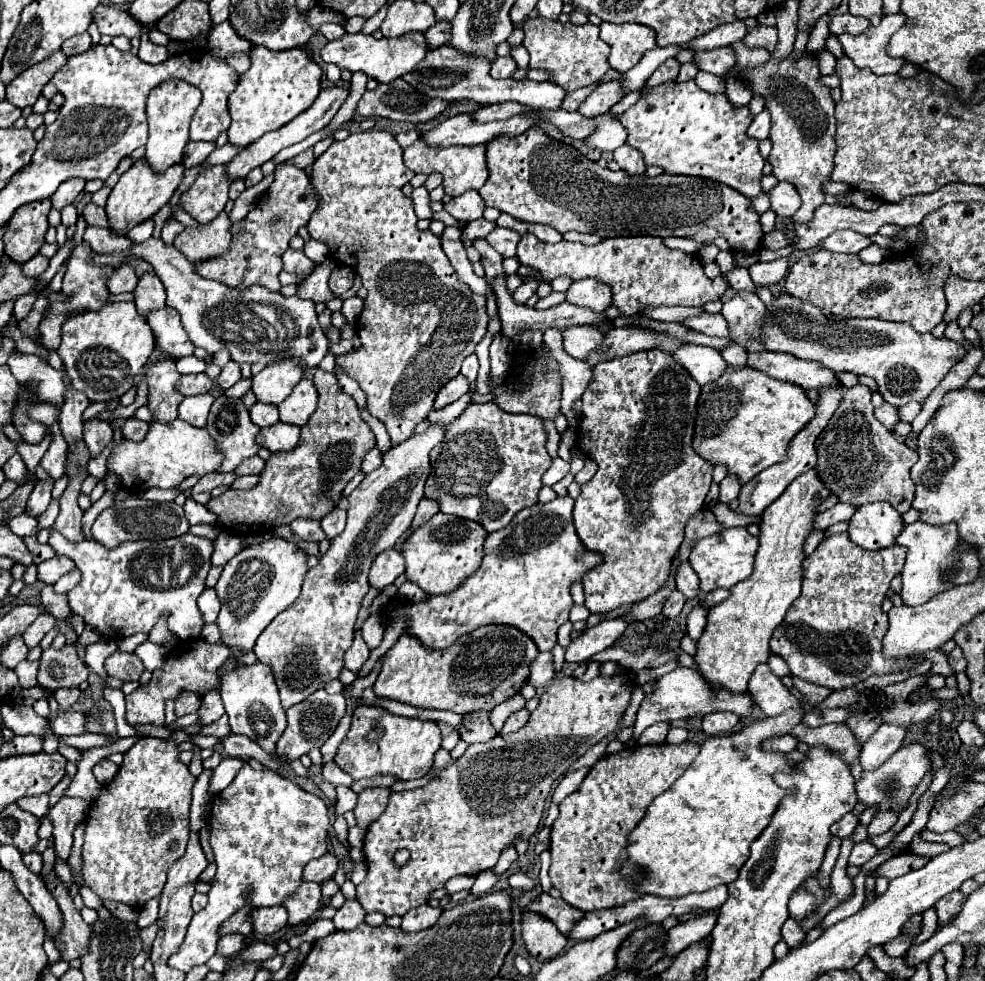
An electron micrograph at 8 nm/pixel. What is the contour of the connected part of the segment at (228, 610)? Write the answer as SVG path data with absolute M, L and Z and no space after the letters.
M272 538L268 542L244 548L224 566L222 576L214 586L222 602L222 610L218 614L216 624L220 628L222 640L226 642L226 646L232 648L232 654L218 668L218 676L224 676L226 672L234 672L236 666L242 666L234 650L252 652L262 630L276 618L276 614L286 610L300 596L304 574L309 570L307 557L308 554L294 542Z

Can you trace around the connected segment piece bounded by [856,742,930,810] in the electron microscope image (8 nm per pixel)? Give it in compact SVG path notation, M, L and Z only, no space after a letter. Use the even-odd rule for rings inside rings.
M908 744L902 746L896 754L892 754L892 758L888 758L888 762L884 766L880 766L880 770L874 770L872 774L864 772L862 780L856 782L856 792L858 792L858 800L864 802L866 806L878 804L880 810L904 810L908 804L908 798L912 796L912 792L916 790L918 782L924 778L926 770L930 768L928 756L926 756L926 748L920 744Z

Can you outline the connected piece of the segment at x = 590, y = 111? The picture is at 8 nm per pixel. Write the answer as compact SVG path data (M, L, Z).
M606 82L598 86L582 104L580 104L580 114L582 116L598 116L610 110L620 98L624 96L624 90L620 88L618 82Z

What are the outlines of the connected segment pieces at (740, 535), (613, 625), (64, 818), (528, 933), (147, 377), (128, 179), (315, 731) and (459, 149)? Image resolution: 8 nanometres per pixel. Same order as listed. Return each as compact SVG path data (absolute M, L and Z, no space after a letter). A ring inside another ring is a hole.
M728 528L728 530L722 530L718 534L698 540L692 546L692 554L690 554L688 562L700 578L702 592L710 592L714 588L728 588L730 590L732 586L736 586L738 582L748 578L748 574L752 574L756 552L758 552L758 538L756 536L752 536L746 528Z
M624 618L602 620L600 624L584 630L578 638L572 640L572 644L566 650L566 660L568 662L584 662L586 658L594 656L596 652L606 650L612 642L616 642L624 634L624 630L628 626L630 626L630 622Z
M60 798L46 814L54 824L56 856L62 858L64 862L70 858L72 852L74 826L86 818L86 812L88 812L88 802L84 798Z
M538 912L522 914L522 938L526 950L540 960L550 960L560 954L568 942L566 936L562 936L556 926Z
M154 346L148 362L144 364L144 382L148 384L148 410L156 422L174 422L178 418L178 404L184 396L176 384L182 374L176 370L176 360Z
M140 158L132 164L132 168L128 172L124 172L118 180L118 184L112 188L108 204L106 204L106 214L110 220L110 228L116 234L128 234L128 230L148 218L152 218L166 202L170 202L170 198L174 196L174 192L178 190L180 182L184 180L184 164L178 162L176 166L168 168L166 172L156 172L150 168L150 164Z
M316 690L304 702L288 708L286 710L288 726L276 744L276 756L280 760L298 760L302 754L310 752L312 748L320 748L328 740L328 736L332 736L332 730L340 720L340 714L344 714L344 706L346 700L342 694L328 694L326 690Z
M416 140L412 146L404 150L404 164L420 174L432 174L440 172L444 176L444 190L450 196L460 196L468 190L480 190L482 184L488 180L488 168L486 168L486 148L484 144L478 146L450 146L444 150L436 150L428 146L422 140Z

